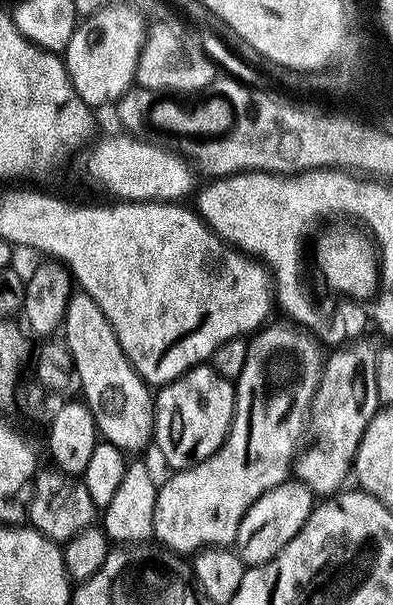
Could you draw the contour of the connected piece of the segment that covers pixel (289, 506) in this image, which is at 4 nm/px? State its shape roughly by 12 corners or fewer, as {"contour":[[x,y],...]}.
{"contour":[[302,482],[263,492],[239,524],[245,566],[267,564],[314,505]]}

